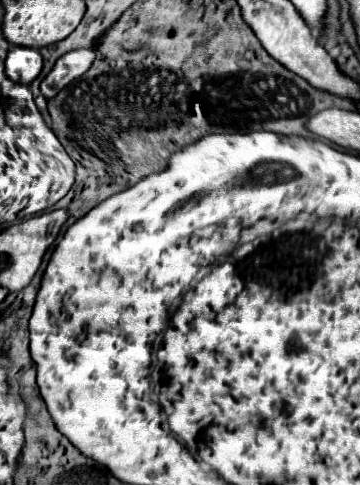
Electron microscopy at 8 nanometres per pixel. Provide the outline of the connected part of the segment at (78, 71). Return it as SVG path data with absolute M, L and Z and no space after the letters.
M74 50L70 54L64 54L40 84L44 98L46 100L54 98L64 86L68 86L72 80L80 78L86 70L90 70L92 62L94 62L94 50Z

